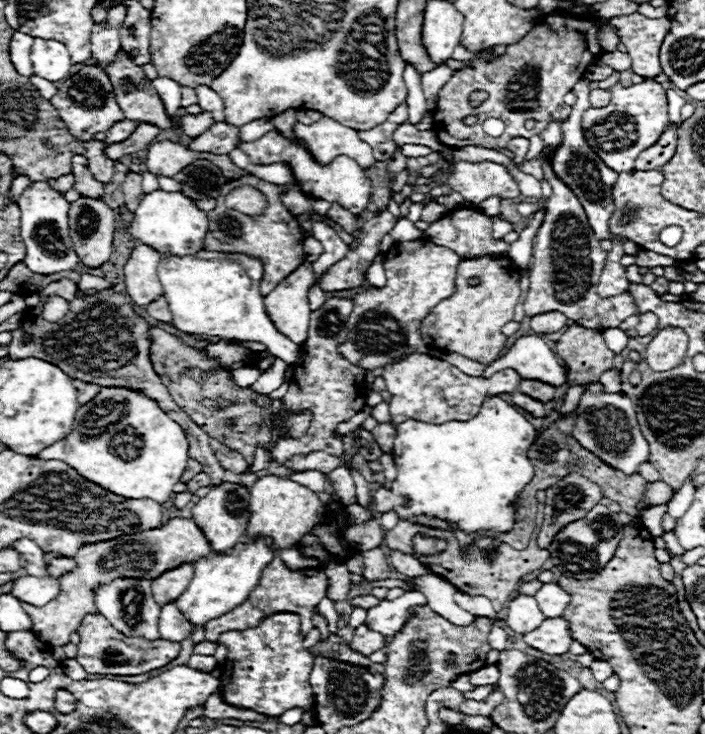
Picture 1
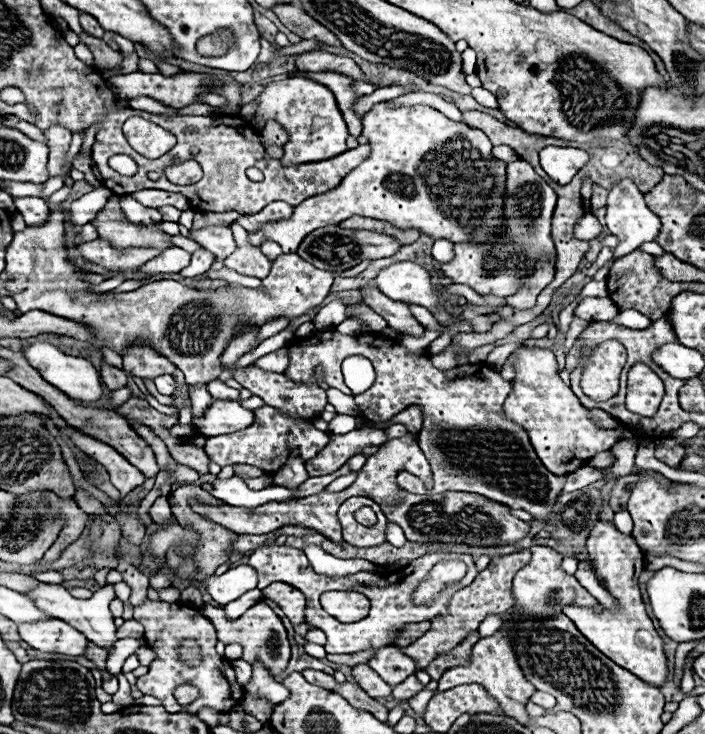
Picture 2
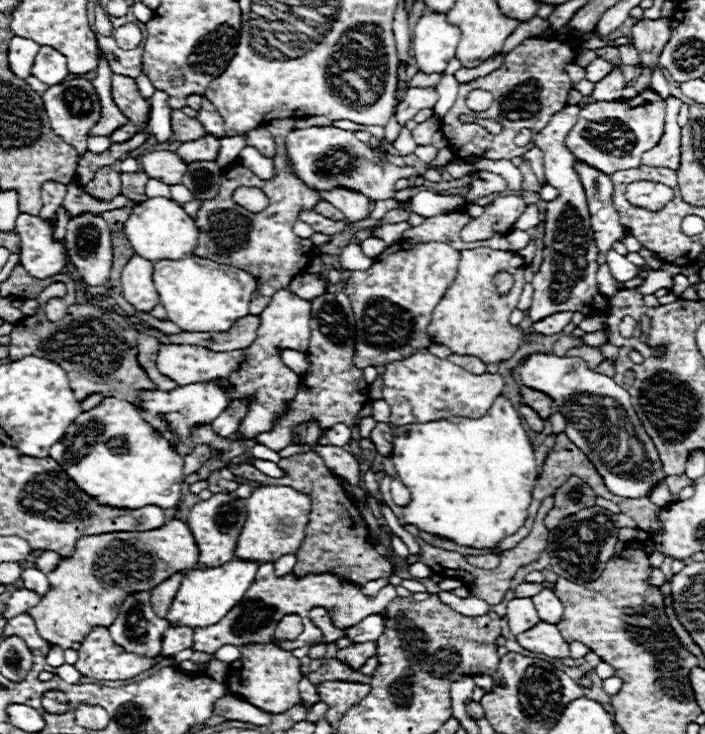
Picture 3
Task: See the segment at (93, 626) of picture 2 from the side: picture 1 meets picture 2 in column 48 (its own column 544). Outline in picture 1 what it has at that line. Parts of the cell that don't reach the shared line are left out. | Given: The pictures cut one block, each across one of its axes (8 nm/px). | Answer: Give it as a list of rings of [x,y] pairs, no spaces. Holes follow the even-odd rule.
[[[556,582],[544,584],[534,598],[538,600],[538,606],[540,606],[540,610],[542,610],[542,614],[546,618],[558,618],[558,616],[562,616],[564,608],[570,602],[568,594],[564,590],[560,590],[560,586],[556,586]]]

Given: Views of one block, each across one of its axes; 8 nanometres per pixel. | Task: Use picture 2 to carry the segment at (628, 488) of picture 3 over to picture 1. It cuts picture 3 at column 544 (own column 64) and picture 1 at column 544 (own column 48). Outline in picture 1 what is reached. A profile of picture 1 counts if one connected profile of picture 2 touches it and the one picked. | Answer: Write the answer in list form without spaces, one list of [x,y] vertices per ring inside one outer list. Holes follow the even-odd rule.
[[[524,336],[516,340],[516,344],[512,344],[504,356],[486,366],[484,378],[490,378],[494,372],[504,368],[514,368],[526,380],[540,380],[552,386],[566,384],[566,368],[538,336]]]

